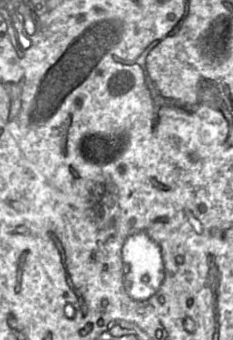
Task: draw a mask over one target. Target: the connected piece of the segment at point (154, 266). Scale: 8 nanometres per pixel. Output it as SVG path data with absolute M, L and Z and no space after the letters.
M138 232L132 234L124 242L121 249L123 270L133 272L134 278L138 278L138 288L143 292L143 287L154 283L154 289L159 288L165 277L165 267L159 245L154 242L147 234Z

